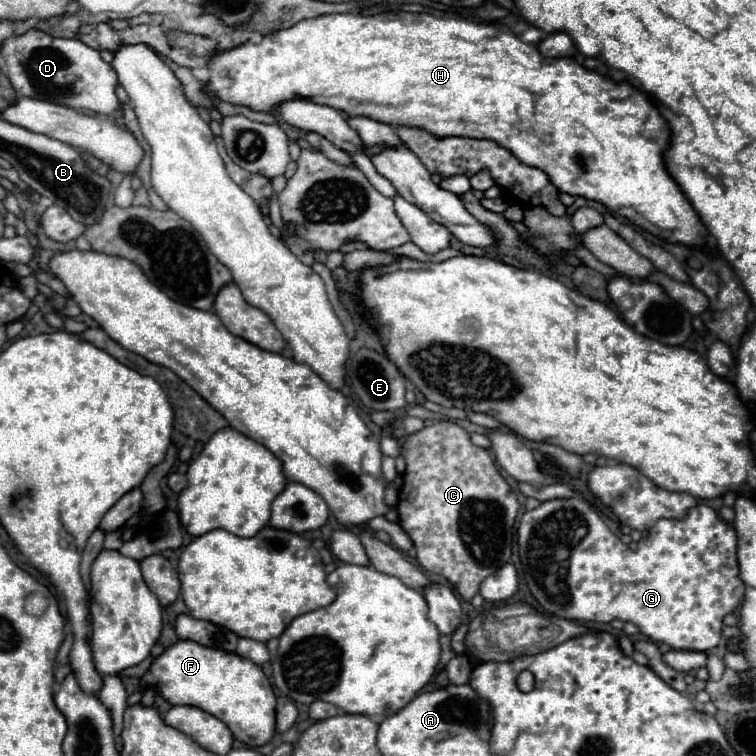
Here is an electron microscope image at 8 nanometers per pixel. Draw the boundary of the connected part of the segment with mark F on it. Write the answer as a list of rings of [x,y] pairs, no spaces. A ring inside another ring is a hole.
[[[177,641],[169,645],[149,667],[149,671],[141,677],[141,687],[155,687],[165,701],[171,705],[195,705],[203,711],[209,711],[211,715],[217,715],[233,733],[233,737],[249,747],[261,747],[271,741],[275,735],[273,723],[275,723],[275,695],[271,689],[269,679],[257,667],[255,663],[249,663],[249,659],[241,659],[235,653],[227,653],[221,649],[203,647],[193,641]]]

